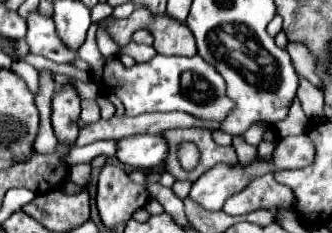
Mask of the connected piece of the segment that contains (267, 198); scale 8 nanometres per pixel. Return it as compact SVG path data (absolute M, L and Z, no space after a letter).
M265 174L259 180L253 180L243 192L239 192L237 196L231 196L223 210L227 214L239 216L239 214L247 214L253 212L257 208L289 208L295 210L295 200L293 200L293 192L289 192L287 186L281 186L275 182L273 174Z

